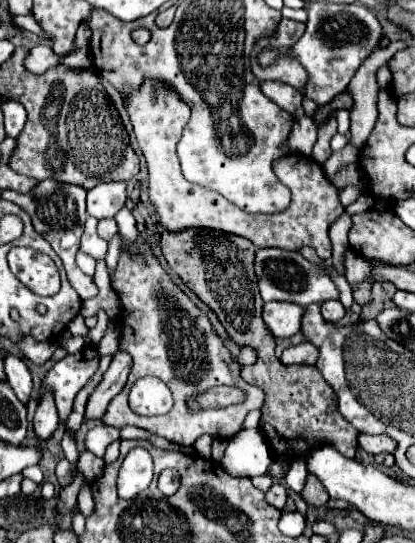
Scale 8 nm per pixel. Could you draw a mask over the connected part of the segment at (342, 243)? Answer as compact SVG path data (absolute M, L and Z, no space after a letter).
M343 213L329 229L329 237L331 237L332 243L332 264L344 275L343 267L343 251L349 247L348 243L348 233L351 229L351 217L347 213Z

